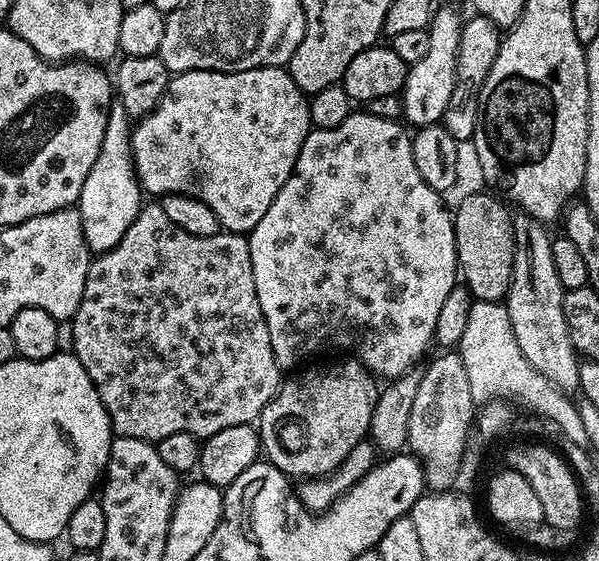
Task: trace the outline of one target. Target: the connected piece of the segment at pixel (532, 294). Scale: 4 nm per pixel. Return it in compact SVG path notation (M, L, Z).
M519 212L512 217L513 240L513 280L505 299L509 312L509 324L513 324L513 336L517 340L517 348L521 348L521 356L545 376L558 390L575 392L579 388L580 355L575 352L575 345L569 336L569 324L565 320L563 295L565 293L561 279L557 276L557 268L553 265L552 235L547 234L548 227L538 222L533 216Z

